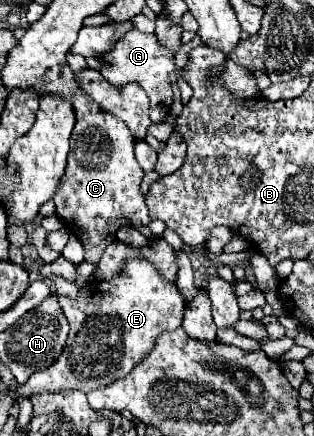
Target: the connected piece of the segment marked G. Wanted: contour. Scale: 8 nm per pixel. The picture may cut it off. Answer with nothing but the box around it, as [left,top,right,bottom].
[101,29,175,123]

